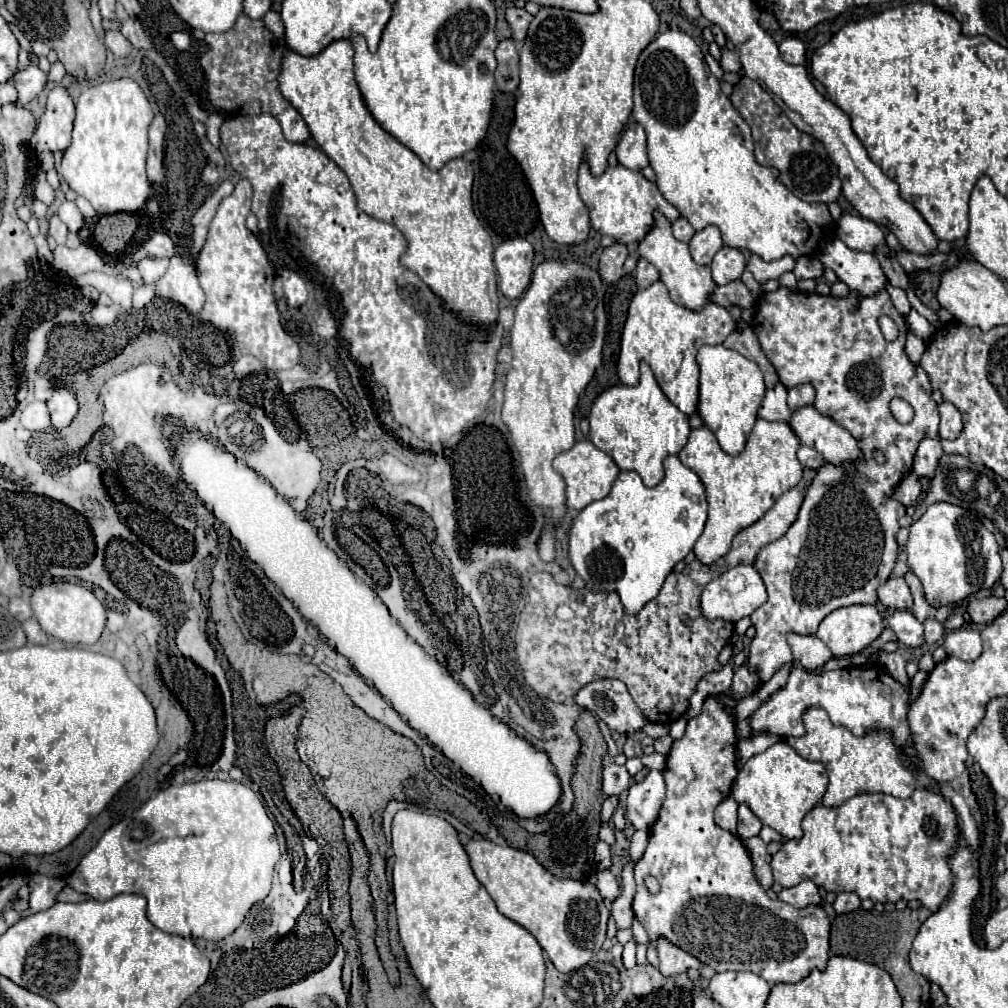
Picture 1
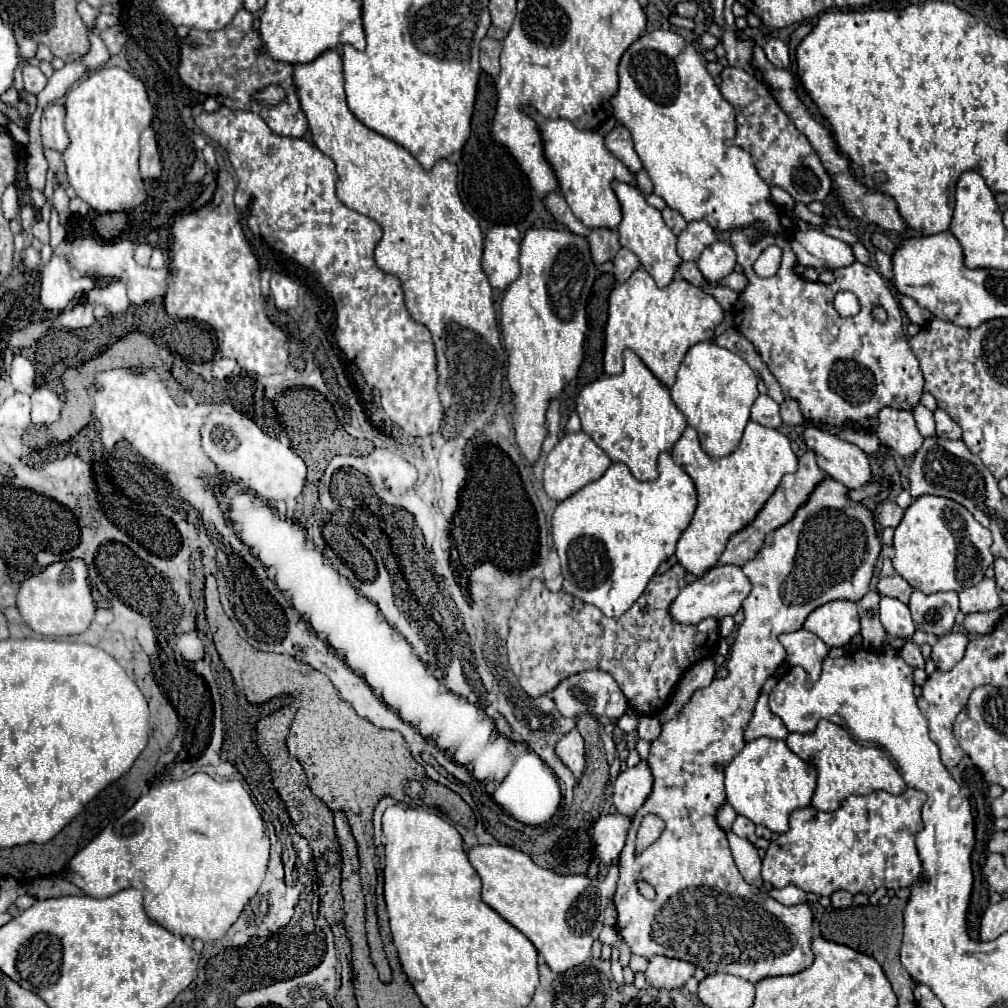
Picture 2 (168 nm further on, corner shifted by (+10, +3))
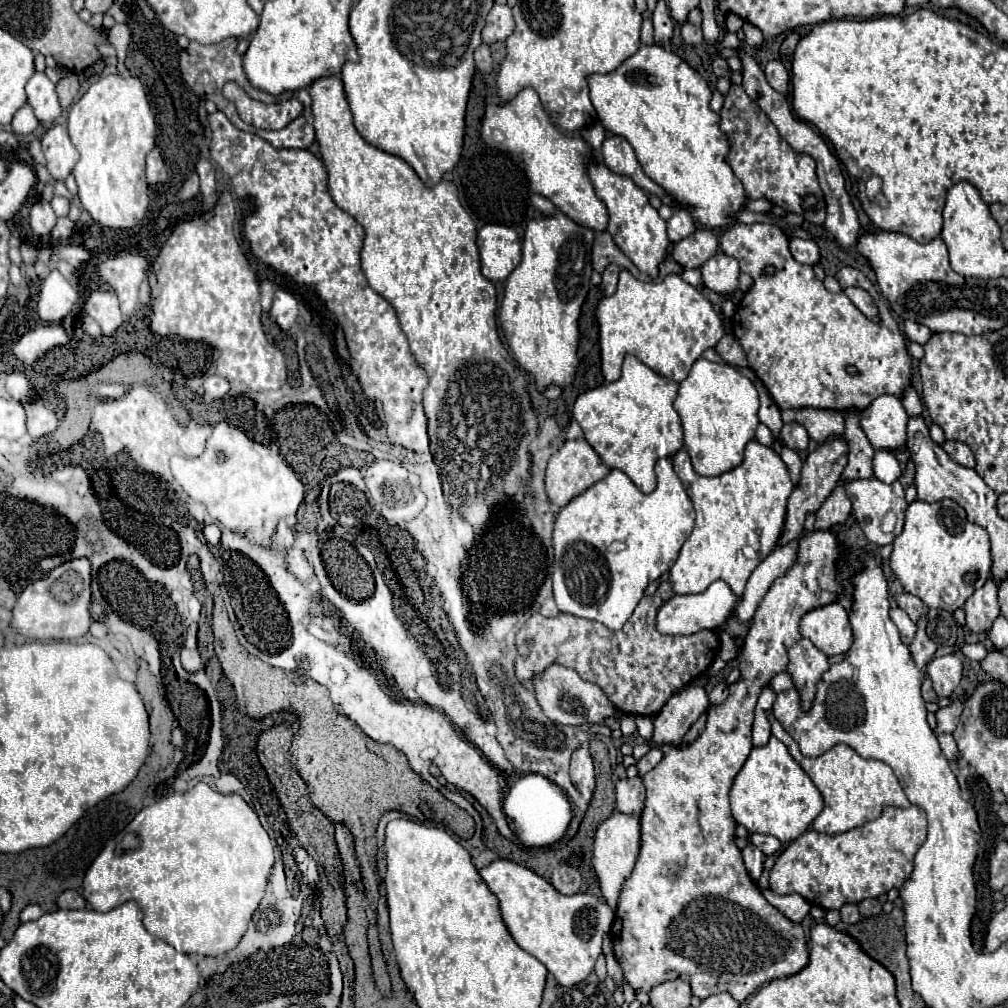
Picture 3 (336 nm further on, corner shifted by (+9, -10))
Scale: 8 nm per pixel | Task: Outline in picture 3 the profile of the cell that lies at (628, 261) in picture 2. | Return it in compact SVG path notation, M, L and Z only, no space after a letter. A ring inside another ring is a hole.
M609 264L605 268L605 272L603 272L603 290L605 290L607 296L615 294L617 282L619 282L619 272L621 272L621 268L617 264Z

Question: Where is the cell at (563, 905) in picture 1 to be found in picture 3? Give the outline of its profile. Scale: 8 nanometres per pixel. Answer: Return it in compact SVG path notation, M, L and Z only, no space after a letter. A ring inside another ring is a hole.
M503 858L481 868L479 874L497 896L501 918L515 942L543 962L561 986L569 988L583 982L593 972L595 960L601 956L603 936L611 930L615 918L613 908L605 900L583 892L563 896L533 870Z

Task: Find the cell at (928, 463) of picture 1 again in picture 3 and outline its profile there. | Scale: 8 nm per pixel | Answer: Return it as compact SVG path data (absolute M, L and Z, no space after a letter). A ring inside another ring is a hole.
M879 396L861 412L861 428L875 450L897 452L907 444L907 414L899 398Z

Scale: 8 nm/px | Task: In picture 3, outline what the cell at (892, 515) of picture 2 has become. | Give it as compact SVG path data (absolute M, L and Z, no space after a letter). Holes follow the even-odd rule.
M859 478L859 480L843 482L843 488L853 504L853 514L857 518L857 524L861 526L869 542L883 546L883 544L891 544L901 534L907 502L905 502L905 490L899 482L885 484L877 478Z

